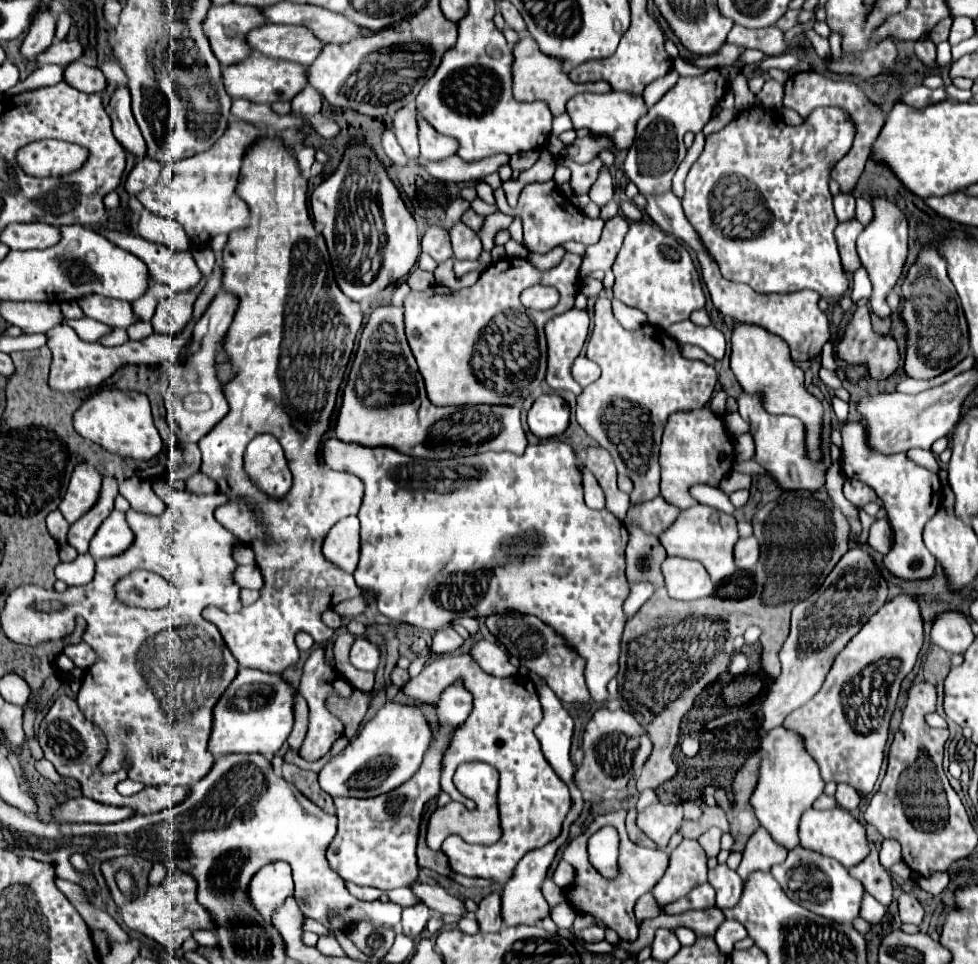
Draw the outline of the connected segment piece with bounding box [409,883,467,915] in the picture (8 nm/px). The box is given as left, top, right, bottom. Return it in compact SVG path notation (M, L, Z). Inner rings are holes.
M411 883L409 889L433 911L445 915L465 915L464 902L451 894L445 889L441 889L439 885L425 885L425 883Z

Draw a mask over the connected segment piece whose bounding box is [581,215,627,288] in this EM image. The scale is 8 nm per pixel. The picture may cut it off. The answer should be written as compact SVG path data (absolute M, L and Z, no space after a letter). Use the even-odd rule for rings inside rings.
M615 215L613 219L609 219L605 223L601 239L595 245L589 245L587 251L585 251L581 269L585 273L597 271L597 269L604 271L603 285L605 288L611 288L614 284L615 277L611 273L611 267L613 267L615 257L617 257L617 253L621 249L625 233L627 233L627 219L623 215Z

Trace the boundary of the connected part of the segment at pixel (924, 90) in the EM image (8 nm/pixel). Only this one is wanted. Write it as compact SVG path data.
M921 85L921 87L913 87L911 91L907 91L907 93L903 93L903 95L899 97L901 103L911 105L911 107L915 107L915 109L923 109L923 107L927 107L927 105L931 105L931 103L939 103L939 101L943 101L943 99L947 99L943 87L939 87L939 89L929 89L929 87L923 87L923 85Z

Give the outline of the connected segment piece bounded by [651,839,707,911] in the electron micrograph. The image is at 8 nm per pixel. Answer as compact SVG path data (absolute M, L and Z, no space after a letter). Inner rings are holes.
M683 839L669 857L669 867L651 889L653 899L663 911L665 905L687 895L693 887L707 881L707 857L695 839Z

